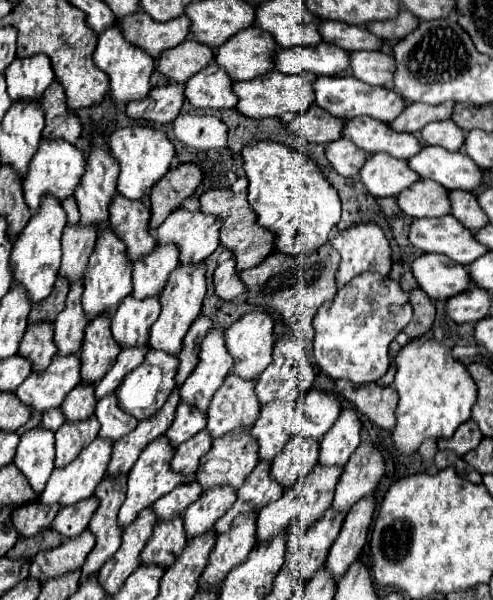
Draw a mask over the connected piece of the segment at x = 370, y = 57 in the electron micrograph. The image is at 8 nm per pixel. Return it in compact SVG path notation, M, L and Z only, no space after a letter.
M353 52L351 70L355 78L367 84L389 86L395 74L395 60L385 52Z

